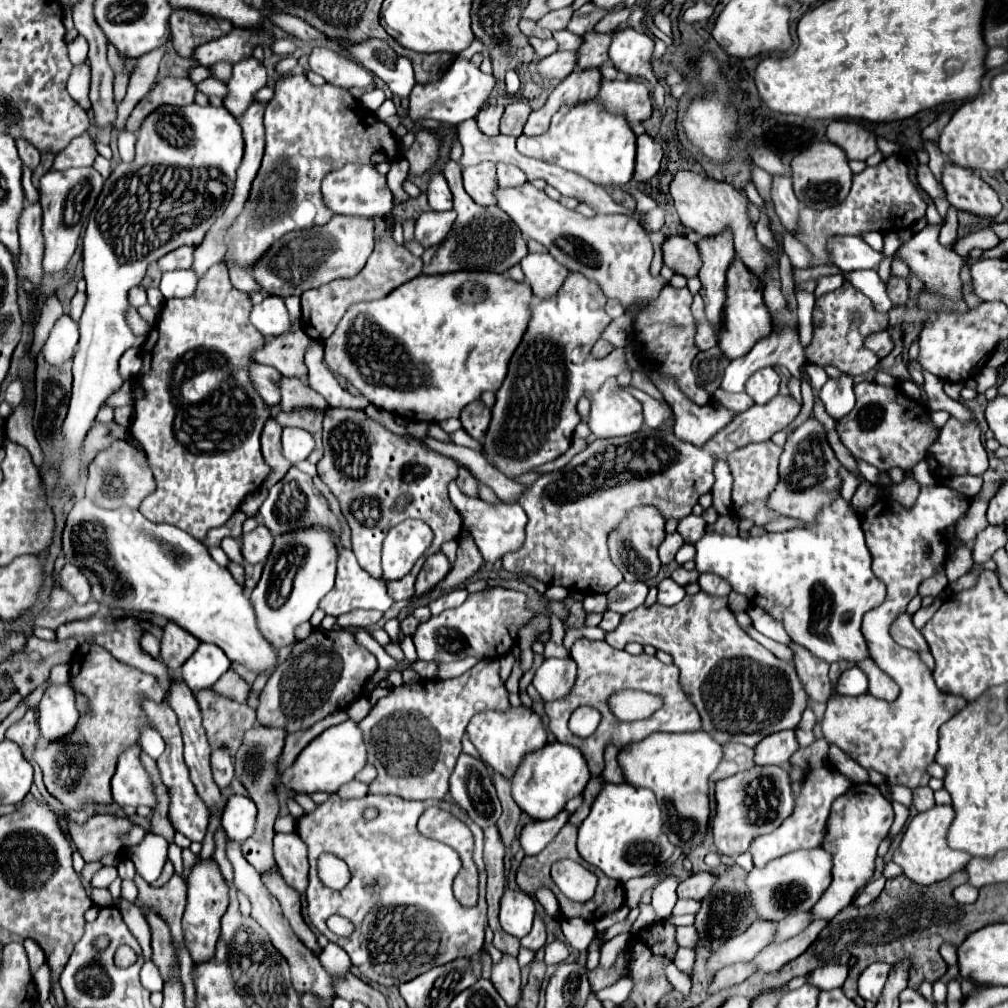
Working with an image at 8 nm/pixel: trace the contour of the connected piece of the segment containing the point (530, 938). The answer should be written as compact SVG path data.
M535 915L535 921L533 921L533 929L521 939L521 945L527 947L527 949L541 949L545 945L545 923L539 915Z

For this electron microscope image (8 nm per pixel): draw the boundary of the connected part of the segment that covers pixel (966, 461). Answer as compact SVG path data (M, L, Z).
M951 417L939 437L935 439L935 443L929 447L927 451L927 457L925 457L927 465L929 465L929 473L935 477L935 479L947 479L947 477L955 477L955 475L983 475L989 467L987 463L987 451L981 443L981 437L979 437L979 427L977 423L971 423L971 425L963 425L961 421L957 421L955 417Z

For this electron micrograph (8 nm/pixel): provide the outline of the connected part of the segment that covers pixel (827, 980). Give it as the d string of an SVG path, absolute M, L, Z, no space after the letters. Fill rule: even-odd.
M825 965L825 967L815 969L811 973L809 983L817 985L819 989L835 989L835 987L843 985L847 975L849 975L849 967L843 967L843 965Z

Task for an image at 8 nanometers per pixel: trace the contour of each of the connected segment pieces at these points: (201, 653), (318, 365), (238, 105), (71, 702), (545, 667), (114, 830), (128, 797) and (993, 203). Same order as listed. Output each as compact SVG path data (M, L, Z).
M201 643L189 661L183 663L181 679L193 693L197 693L201 689L213 687L217 679L229 669L229 665L231 661L223 649L211 643Z
M313 341L311 349L305 355L305 365L309 369L309 385L321 393L331 405L335 407L349 407L349 409L365 409L369 405L367 399L361 395L351 395L347 389L339 385L339 381L331 375L327 365L323 363L323 345Z
M245 57L239 63L233 65L233 75L227 81L229 85L229 97L225 99L225 107L237 115L247 109L247 105L253 101L255 91L259 91L267 83L265 67L255 57Z
M53 685L45 691L39 703L39 727L47 743L59 741L71 735L77 727L79 713L75 709L75 697L71 685Z
M545 659L533 677L533 685L543 701L555 701L569 693L575 683L575 661L569 659Z
M63 813L67 821L67 829L71 835L71 841L75 843L77 851L89 861L99 861L103 855L117 855L121 851L121 837L133 827L133 821L127 817L117 815L91 815L87 823L75 823L67 813Z
M139 745L123 753L123 757L119 759L111 787L113 787L113 801L119 803L121 807L123 805L133 805L133 807L155 805L151 779L139 761Z
M947 163L943 167L943 187L947 201L959 211L973 213L981 219L995 219L1001 211L997 193L973 171Z

